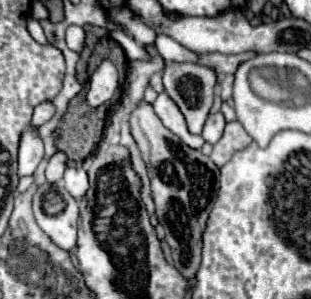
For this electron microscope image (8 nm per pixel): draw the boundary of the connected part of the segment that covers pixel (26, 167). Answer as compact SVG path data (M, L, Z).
M30 127L28 131L22 133L20 139L20 157L18 157L18 175L26 177L26 175L34 175L38 163L42 161L44 155L44 145L38 139L38 133Z

